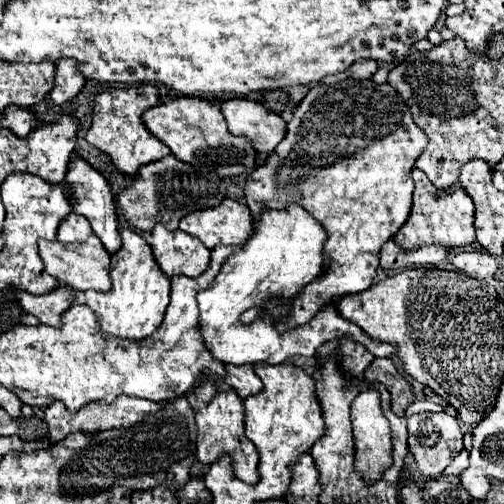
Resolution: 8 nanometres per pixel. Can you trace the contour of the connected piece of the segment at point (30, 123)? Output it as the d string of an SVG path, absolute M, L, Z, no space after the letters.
M12 107L12 133L20 139L24 139L32 129L36 129L36 117L30 109Z

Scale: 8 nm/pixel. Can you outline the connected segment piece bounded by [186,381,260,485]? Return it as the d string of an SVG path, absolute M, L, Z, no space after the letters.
M204 381L194 393L188 393L186 399L192 403L192 409L196 411L196 423L198 423L198 451L196 459L204 465L216 463L222 455L228 455L232 459L234 475L242 479L244 483L258 483L258 451L250 443L250 439L244 435L244 407L242 399L234 393L232 387L226 383L218 383L218 397L216 395L216 385L212 381Z

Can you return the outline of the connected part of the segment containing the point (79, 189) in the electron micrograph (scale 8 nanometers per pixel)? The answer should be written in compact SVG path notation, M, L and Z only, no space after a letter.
M74 157L70 161L70 167L66 171L66 179L68 181L68 195L70 195L70 205L72 205L72 213L76 215L84 215L96 237L104 243L106 251L108 253L116 253L120 247L122 247L122 237L120 237L120 231L118 231L118 217L116 217L116 203L114 203L114 197L112 197L112 191L110 191L110 185L106 183L104 175L98 173L88 161L80 159L80 157Z

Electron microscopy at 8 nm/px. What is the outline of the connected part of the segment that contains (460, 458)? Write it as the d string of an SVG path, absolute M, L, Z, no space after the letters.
M462 450L444 470L443 476L460 475L461 472L469 466L469 455L470 454L466 450Z

